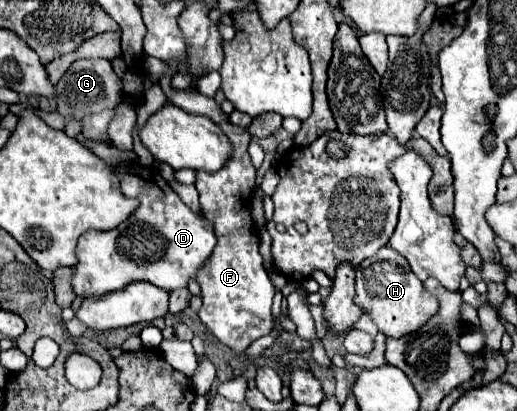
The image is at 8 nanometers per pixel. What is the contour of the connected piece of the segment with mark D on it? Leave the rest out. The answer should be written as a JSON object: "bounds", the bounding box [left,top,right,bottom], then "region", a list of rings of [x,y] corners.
{"bounds":[72,165,216,297],"region":[[[118,165],[114,173],[122,193],[138,199],[140,207],[112,231],[88,231],[80,237],[76,247],[78,265],[72,277],[76,295],[100,297],[134,281],[146,281],[170,293],[188,287],[188,281],[196,279],[216,245],[212,223],[204,215],[194,213],[156,169]]]}

